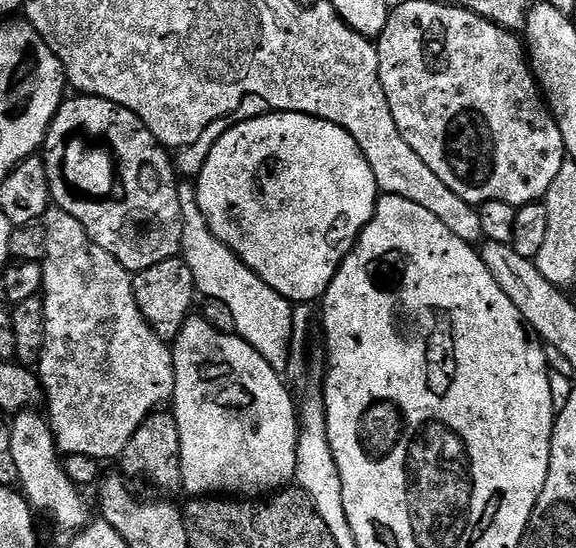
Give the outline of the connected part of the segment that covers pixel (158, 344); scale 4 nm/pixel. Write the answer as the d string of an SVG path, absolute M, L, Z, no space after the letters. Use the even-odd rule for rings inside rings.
M52 207L44 218L46 256L42 258L44 343L36 376L44 394L45 412L54 431L54 444L62 455L121 458L124 447L136 435L140 423L174 395L174 355L171 346L160 340L140 315L134 298L134 282L126 269L95 241L64 210Z

